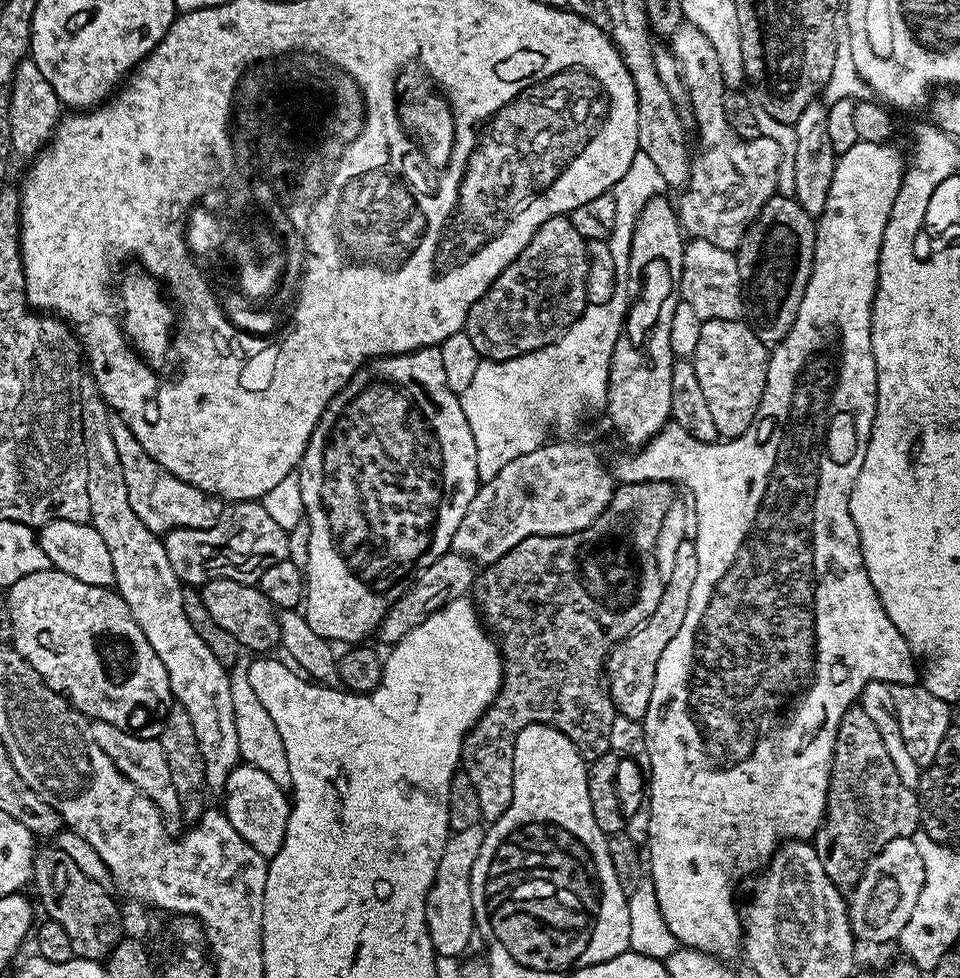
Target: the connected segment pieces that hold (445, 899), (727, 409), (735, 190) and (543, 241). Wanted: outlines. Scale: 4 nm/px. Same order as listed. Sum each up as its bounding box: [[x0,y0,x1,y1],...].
[[426,824,485,957],[690,319,769,438],[670,23,780,250],[464,215,589,360]]

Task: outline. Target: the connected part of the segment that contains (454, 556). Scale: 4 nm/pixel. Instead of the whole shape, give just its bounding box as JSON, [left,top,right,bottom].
[378,551,474,646]

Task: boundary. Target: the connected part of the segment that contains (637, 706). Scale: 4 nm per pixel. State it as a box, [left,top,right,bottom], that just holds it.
[606,538,698,721]

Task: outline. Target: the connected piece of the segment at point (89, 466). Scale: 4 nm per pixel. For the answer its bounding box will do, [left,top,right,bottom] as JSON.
[80,374,241,789]

